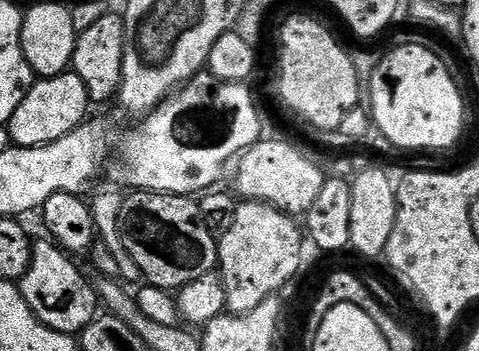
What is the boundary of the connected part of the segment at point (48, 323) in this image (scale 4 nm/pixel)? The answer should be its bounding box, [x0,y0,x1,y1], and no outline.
[18,240,98,335]

